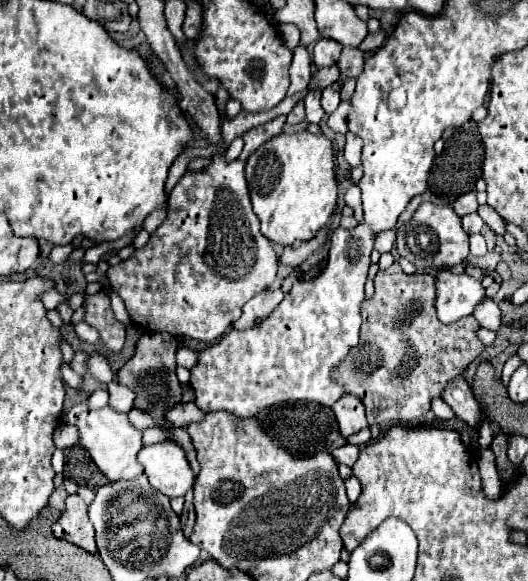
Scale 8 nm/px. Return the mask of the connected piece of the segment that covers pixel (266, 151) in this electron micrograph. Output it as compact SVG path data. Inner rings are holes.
M282 132L252 152L246 160L246 180L262 234L276 244L312 240L336 208L338 188L334 168L332 142L310 132Z

